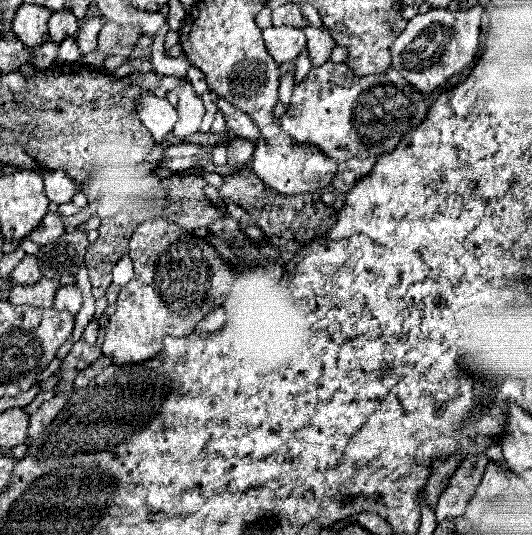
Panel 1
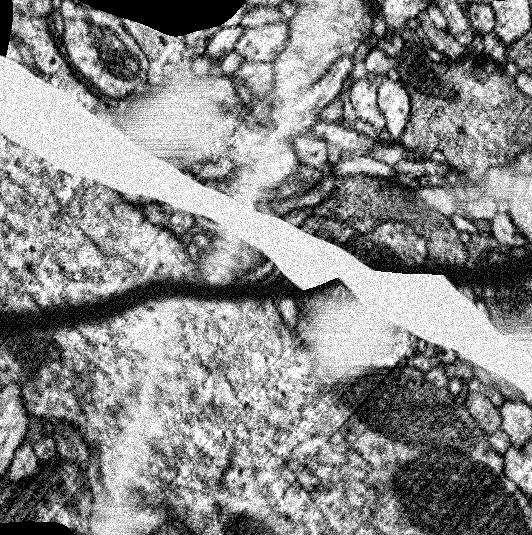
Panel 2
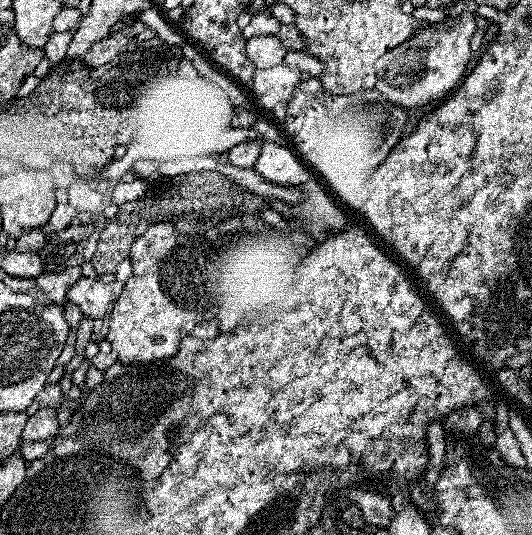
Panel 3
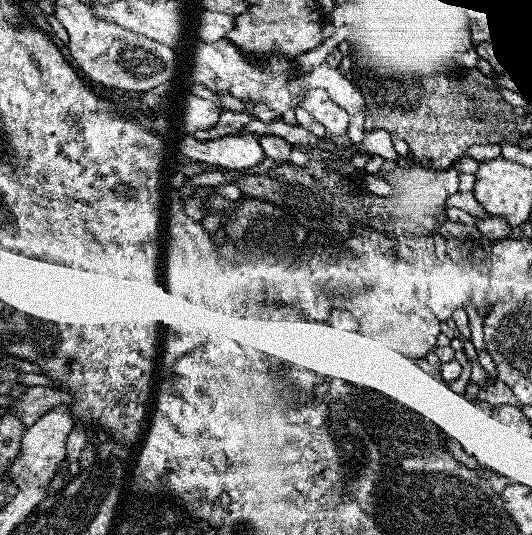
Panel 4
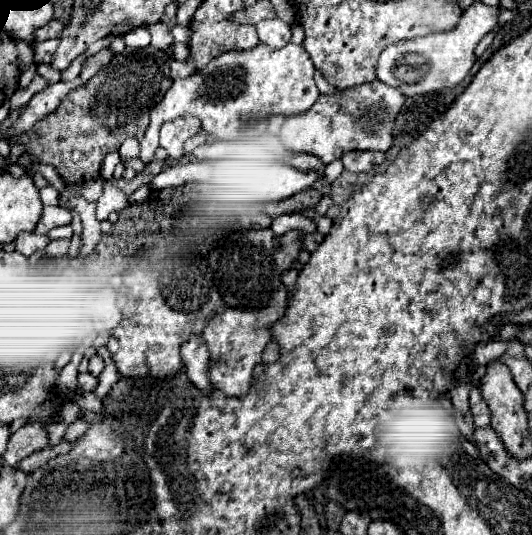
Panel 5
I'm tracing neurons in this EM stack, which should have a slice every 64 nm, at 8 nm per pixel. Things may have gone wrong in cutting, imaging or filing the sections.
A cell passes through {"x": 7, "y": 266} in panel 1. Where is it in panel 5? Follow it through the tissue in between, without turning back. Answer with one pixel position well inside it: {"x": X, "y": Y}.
{"x": 26, "y": 244}

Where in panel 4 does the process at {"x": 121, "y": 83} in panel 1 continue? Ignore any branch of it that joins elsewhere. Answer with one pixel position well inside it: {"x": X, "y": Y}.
{"x": 440, "y": 115}

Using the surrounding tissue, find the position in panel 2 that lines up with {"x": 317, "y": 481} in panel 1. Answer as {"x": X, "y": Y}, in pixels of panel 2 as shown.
{"x": 197, "y": 489}

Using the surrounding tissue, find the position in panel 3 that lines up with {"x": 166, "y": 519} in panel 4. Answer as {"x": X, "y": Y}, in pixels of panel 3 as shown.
{"x": 364, "y": 485}

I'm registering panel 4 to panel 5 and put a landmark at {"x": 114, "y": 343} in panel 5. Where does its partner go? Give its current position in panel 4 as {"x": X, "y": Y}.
{"x": 428, "y": 330}

